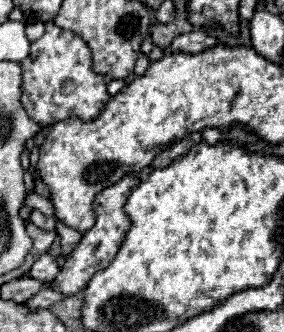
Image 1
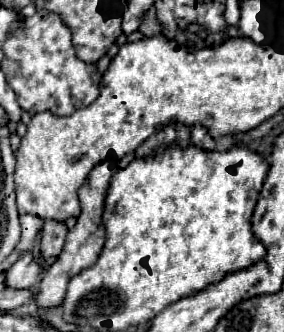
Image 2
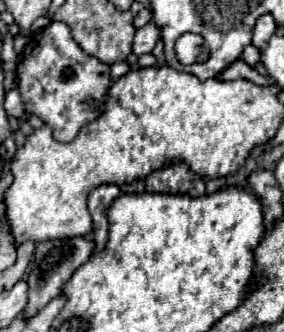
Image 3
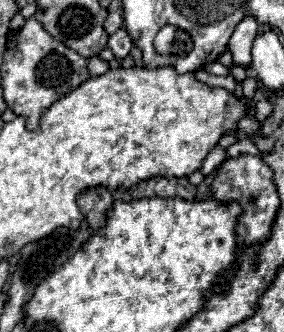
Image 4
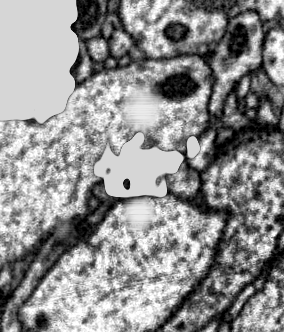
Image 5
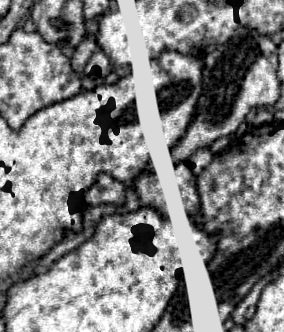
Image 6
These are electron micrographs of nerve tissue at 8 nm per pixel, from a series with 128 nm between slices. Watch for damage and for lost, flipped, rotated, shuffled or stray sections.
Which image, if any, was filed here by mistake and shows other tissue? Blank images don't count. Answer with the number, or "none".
none

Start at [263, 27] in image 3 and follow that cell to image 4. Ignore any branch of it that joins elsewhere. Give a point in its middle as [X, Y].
[240, 46]

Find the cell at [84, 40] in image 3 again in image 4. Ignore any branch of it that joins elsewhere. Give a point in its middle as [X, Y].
[71, 15]

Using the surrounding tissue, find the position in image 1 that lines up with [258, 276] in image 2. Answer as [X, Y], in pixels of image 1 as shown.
[264, 299]

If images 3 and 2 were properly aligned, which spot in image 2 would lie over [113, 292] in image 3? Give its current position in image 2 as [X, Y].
[111, 275]

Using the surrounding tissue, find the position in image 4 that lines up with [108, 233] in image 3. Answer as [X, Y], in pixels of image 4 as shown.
[95, 226]

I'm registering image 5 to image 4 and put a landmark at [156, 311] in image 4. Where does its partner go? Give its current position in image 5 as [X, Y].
[167, 296]

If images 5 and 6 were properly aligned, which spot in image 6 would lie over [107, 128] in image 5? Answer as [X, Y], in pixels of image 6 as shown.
[93, 136]

